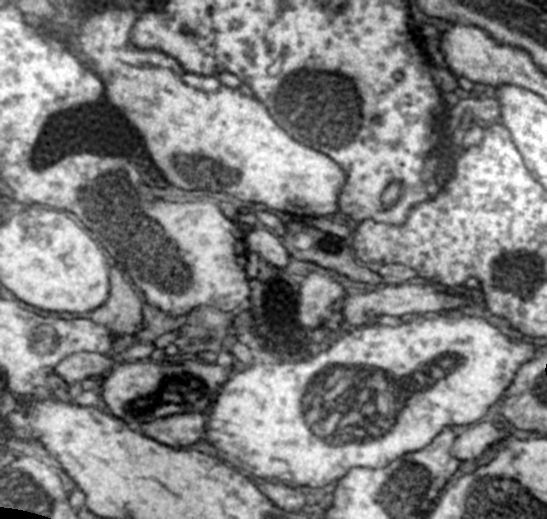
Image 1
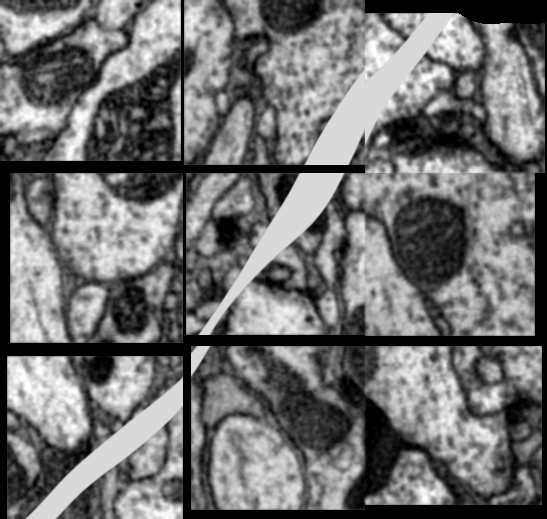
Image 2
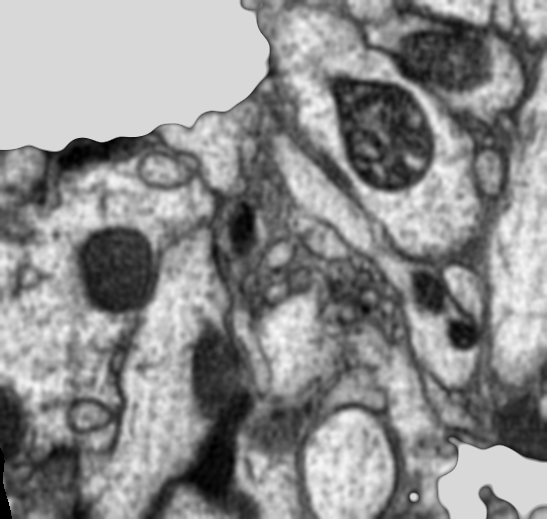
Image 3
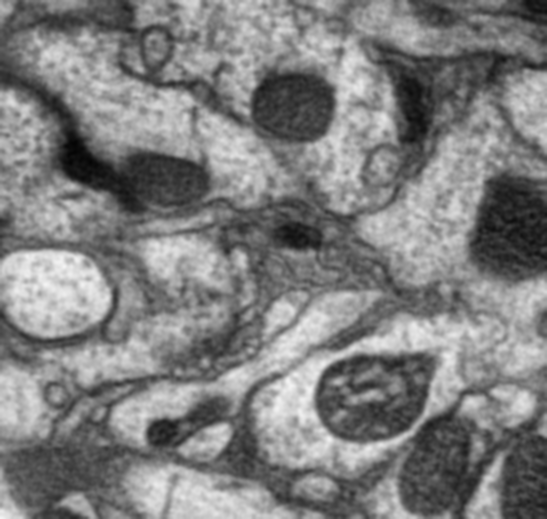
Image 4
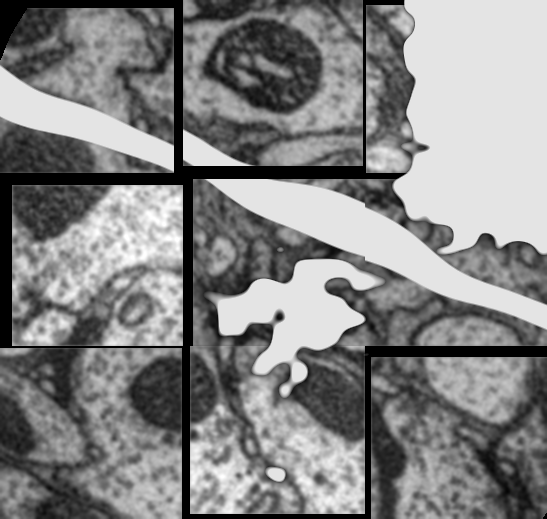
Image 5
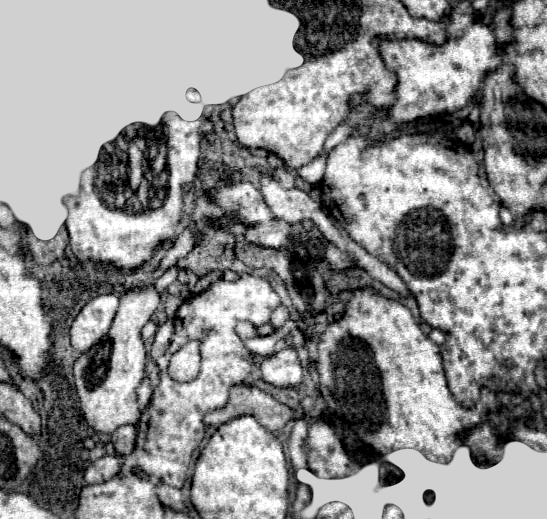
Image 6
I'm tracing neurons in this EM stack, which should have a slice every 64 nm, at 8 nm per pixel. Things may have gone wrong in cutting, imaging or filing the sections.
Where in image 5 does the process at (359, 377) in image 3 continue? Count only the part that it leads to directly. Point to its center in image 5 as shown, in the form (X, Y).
(402, 328)

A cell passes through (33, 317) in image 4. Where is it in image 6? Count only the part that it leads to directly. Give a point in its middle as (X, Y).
(241, 485)

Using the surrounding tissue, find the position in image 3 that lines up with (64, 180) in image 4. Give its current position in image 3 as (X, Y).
(236, 480)

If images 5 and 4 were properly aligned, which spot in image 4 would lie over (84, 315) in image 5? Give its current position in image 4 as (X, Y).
(423, 136)

